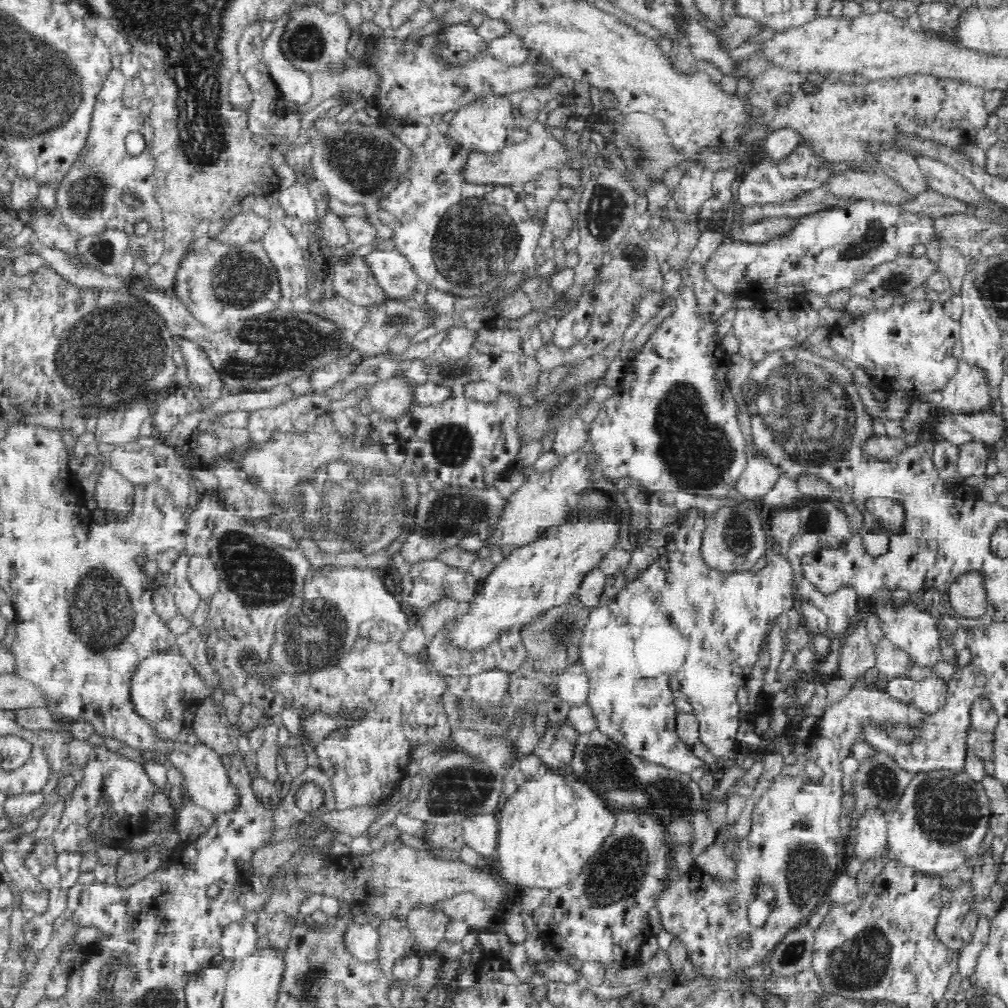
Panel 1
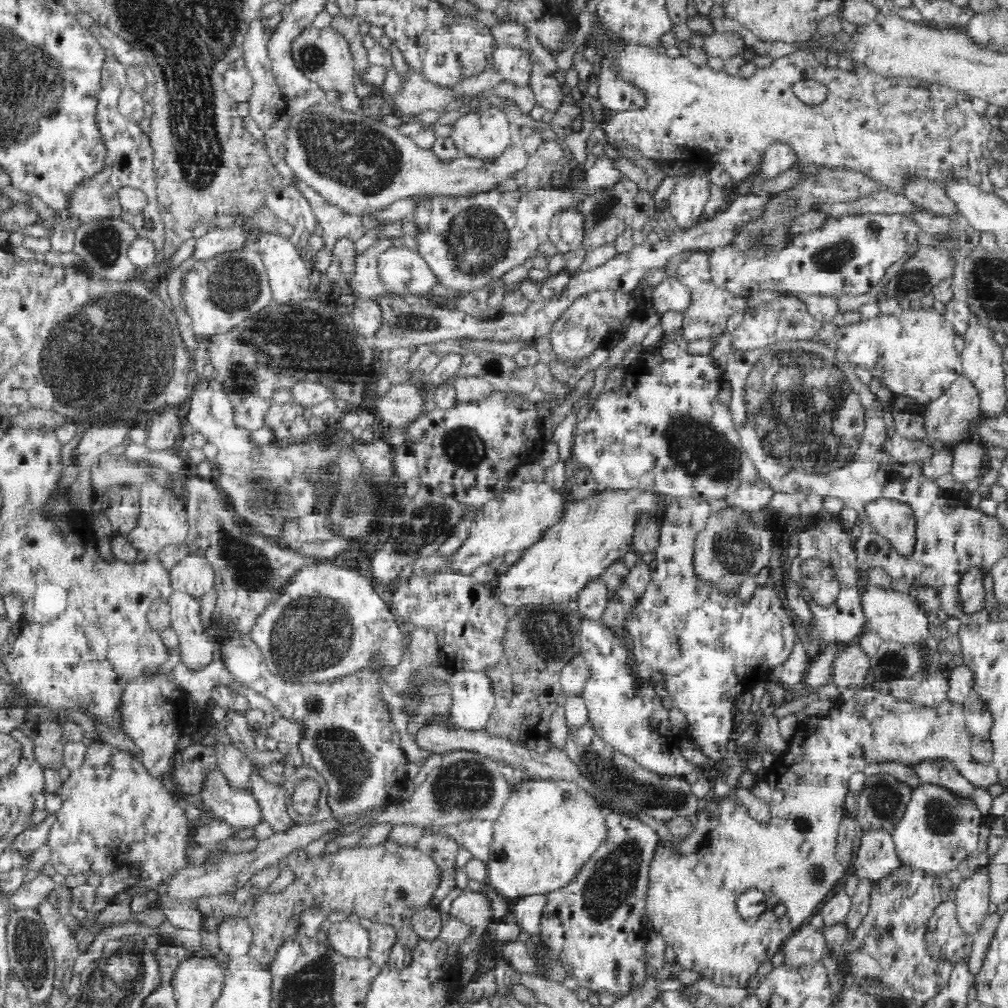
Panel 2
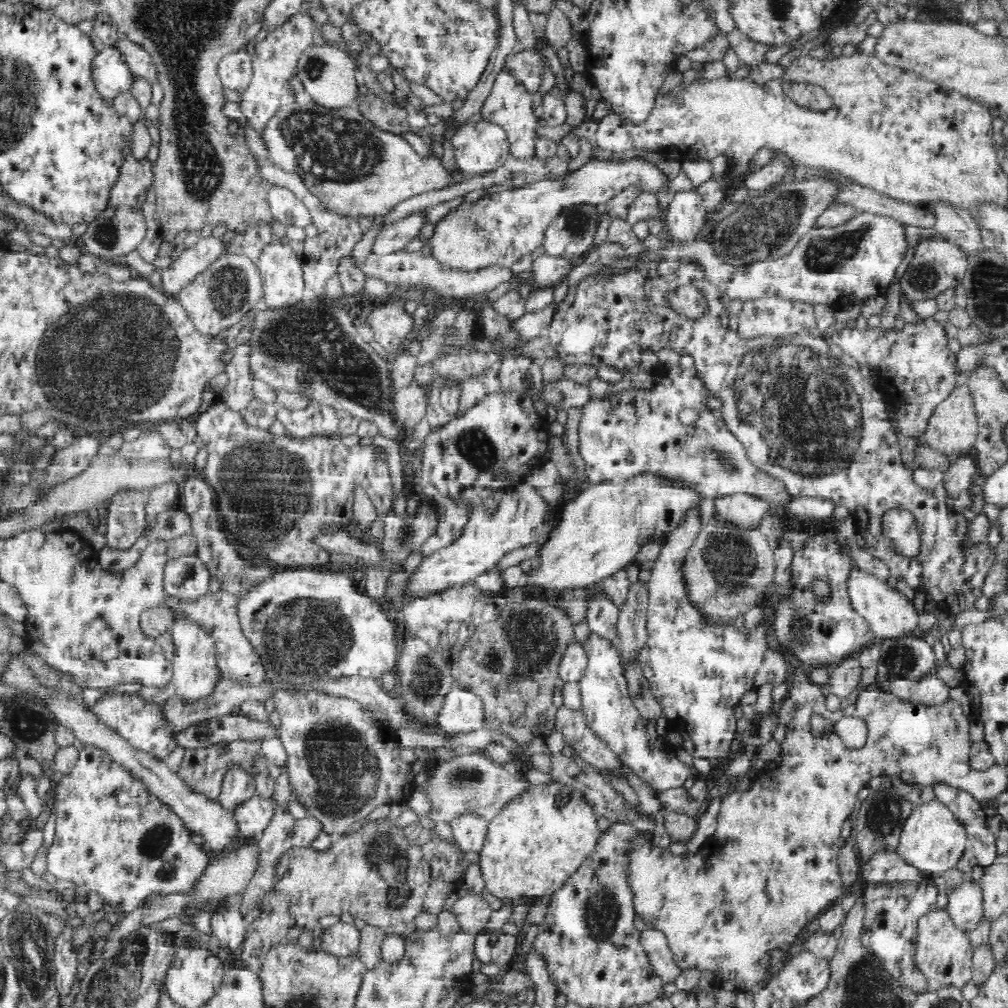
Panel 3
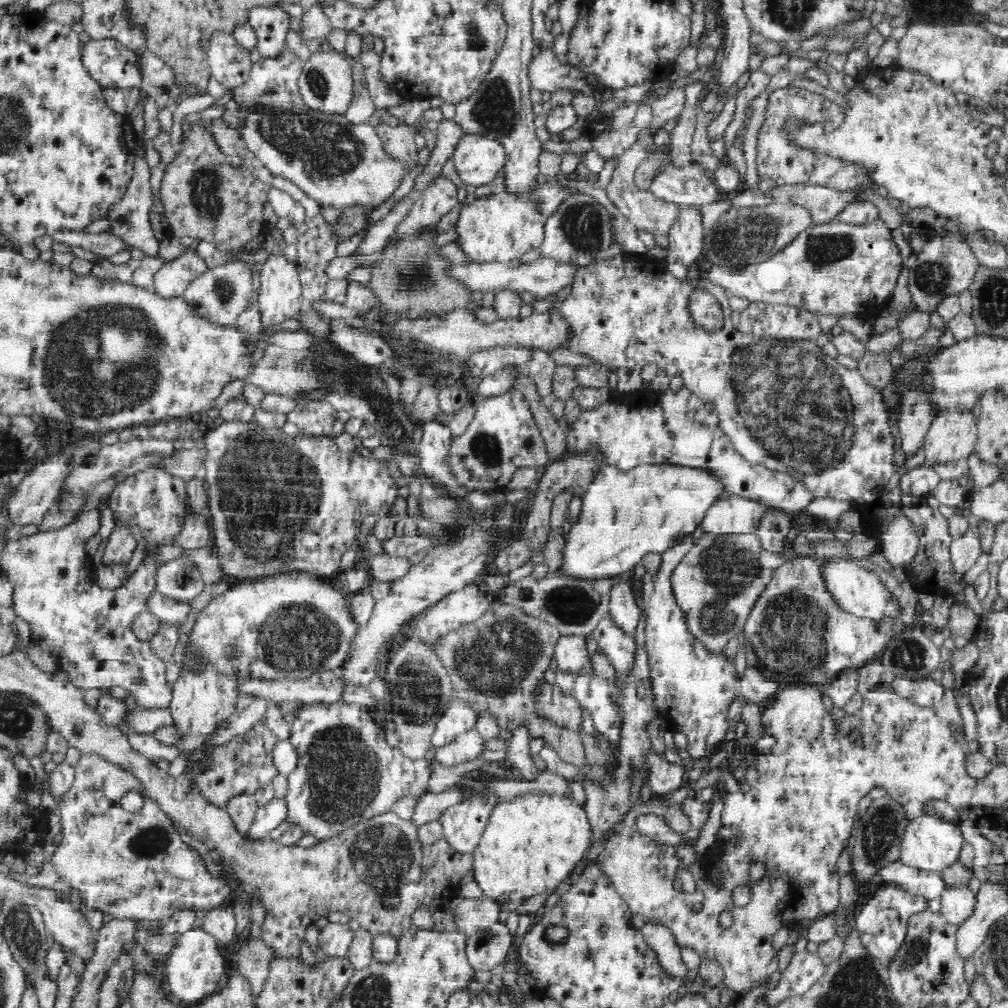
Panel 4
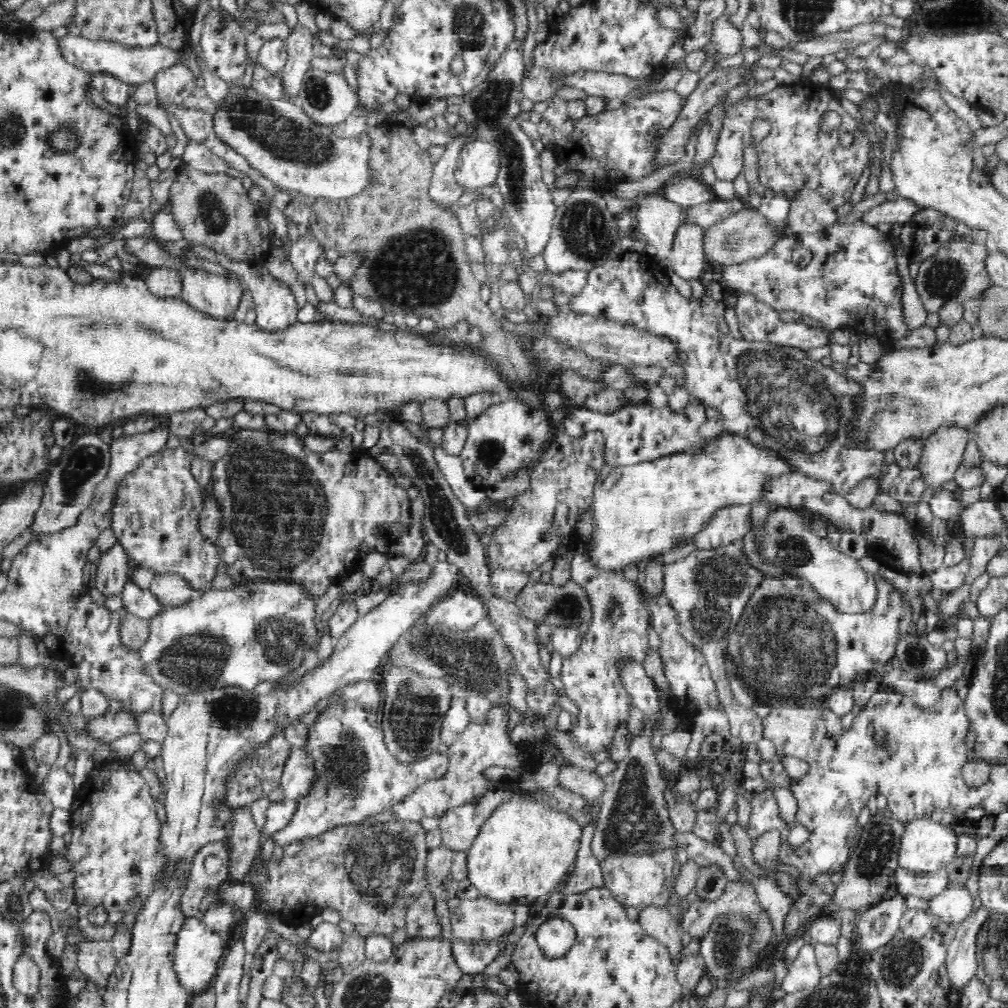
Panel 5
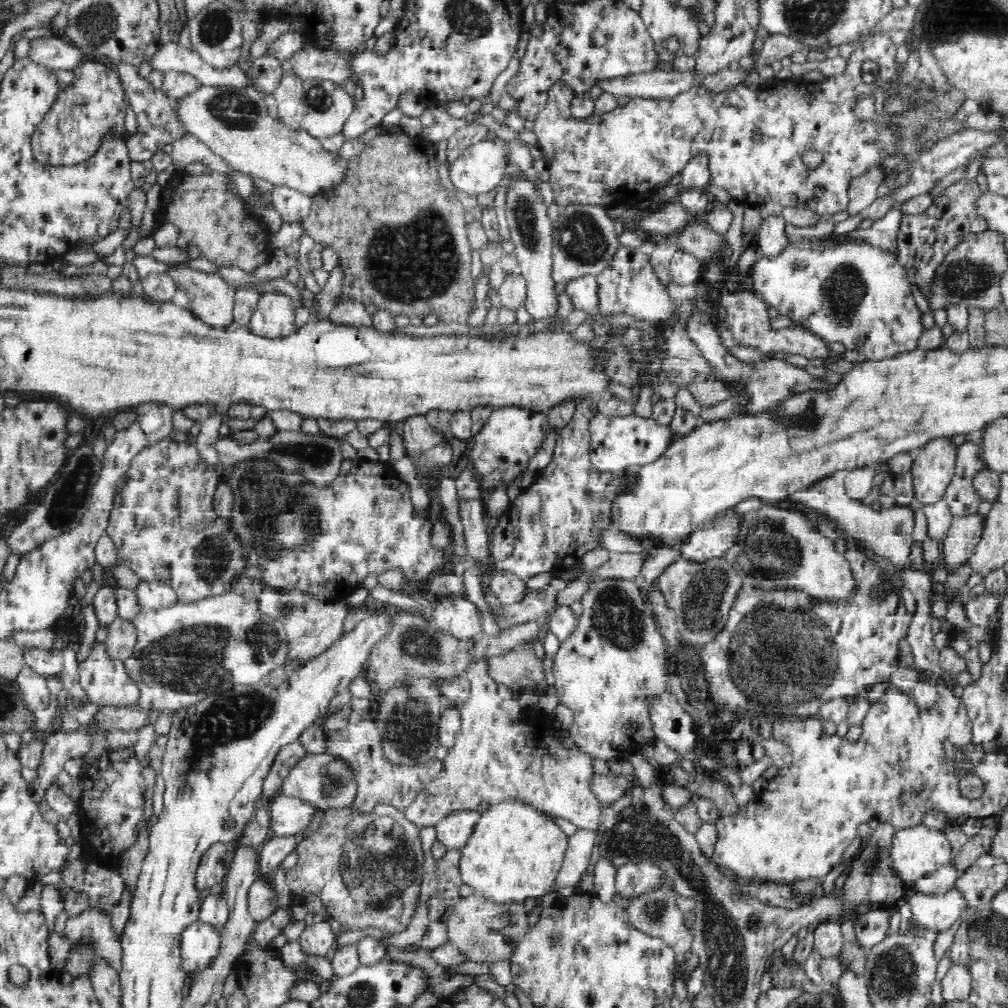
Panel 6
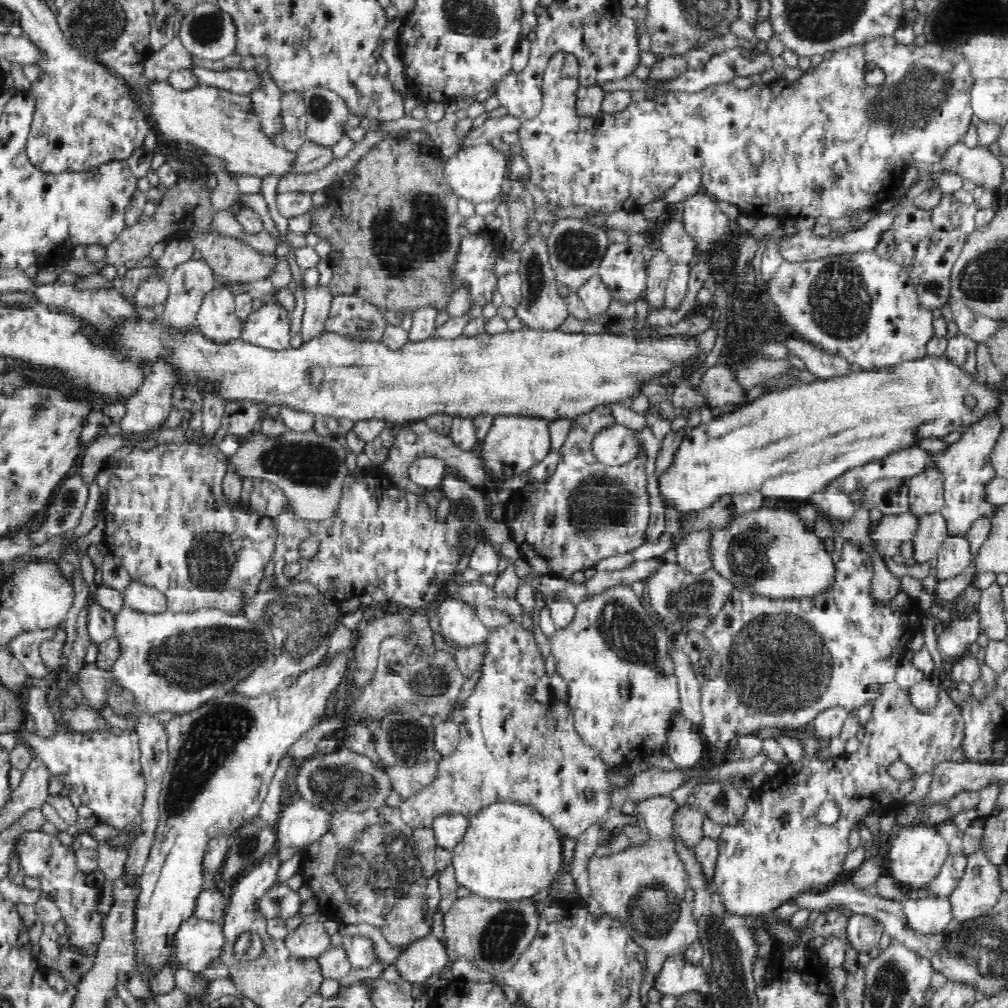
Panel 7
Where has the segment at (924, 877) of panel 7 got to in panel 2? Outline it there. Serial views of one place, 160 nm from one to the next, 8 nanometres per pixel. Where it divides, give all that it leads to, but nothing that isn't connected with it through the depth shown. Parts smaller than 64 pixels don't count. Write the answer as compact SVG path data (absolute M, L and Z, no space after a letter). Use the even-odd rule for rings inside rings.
M922 783L912 790L902 818L890 833L903 866L939 876L955 870L977 850L980 826L982 812L974 797L962 797L938 783Z

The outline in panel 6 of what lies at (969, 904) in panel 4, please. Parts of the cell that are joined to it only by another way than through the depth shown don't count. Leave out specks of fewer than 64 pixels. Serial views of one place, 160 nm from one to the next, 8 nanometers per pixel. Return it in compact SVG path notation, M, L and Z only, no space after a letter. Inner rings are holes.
M956 884L944 893L908 893L905 901L910 904L912 920L938 932L950 929L964 916L969 907L968 900L956 888Z

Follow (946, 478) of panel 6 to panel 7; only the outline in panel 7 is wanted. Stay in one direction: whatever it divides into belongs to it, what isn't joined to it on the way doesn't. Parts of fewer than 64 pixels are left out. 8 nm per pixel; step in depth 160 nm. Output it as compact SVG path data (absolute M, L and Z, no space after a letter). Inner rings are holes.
M932 462L909 479L911 513L924 516L945 509L945 474Z

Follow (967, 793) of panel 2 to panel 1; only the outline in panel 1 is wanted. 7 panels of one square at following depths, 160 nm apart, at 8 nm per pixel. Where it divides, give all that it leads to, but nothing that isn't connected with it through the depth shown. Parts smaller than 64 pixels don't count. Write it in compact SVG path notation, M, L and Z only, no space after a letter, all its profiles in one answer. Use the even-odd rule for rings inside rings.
M975 665L956 666L956 672L947 682L946 704L934 714L926 715L917 725L910 723L878 723L866 721L861 726L863 741L878 750L890 753L900 768L912 774L934 769L964 769L966 736L972 726L972 704L986 694L986 675Z

